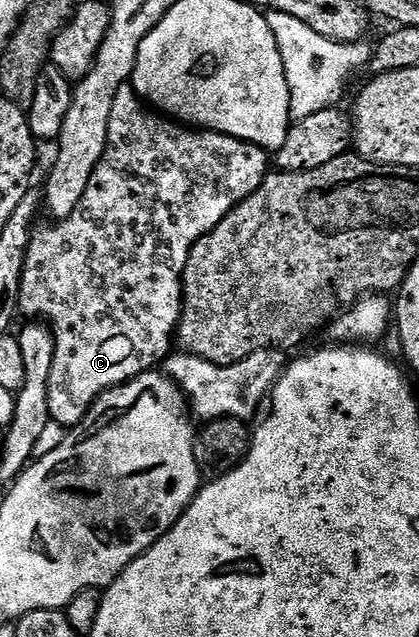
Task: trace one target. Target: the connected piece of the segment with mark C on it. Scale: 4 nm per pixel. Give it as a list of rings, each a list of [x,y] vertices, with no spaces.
[[[130,83],[123,85],[121,91],[117,91],[117,99],[113,99],[113,115],[109,115],[107,146],[103,152],[103,158],[97,163],[89,179],[89,185],[85,187],[85,193],[81,195],[81,203],[77,203],[73,215],[69,215],[64,221],[50,223],[51,225],[40,224],[32,232],[19,284],[18,312],[22,316],[24,313],[27,319],[42,319],[55,337],[53,371],[49,371],[49,415],[56,426],[58,424],[67,425],[66,427],[78,425],[79,420],[91,410],[91,405],[102,393],[115,389],[143,373],[152,372],[158,366],[155,364],[159,360],[160,364],[172,352],[179,327],[179,316],[183,313],[183,272],[191,254],[191,248],[206,233],[213,231],[213,227],[217,227],[217,223],[221,223],[221,219],[225,219],[225,215],[229,215],[233,207],[249,199],[249,195],[253,195],[253,191],[261,187],[268,172],[268,150],[251,145],[247,141],[238,141],[235,137],[224,133],[200,131],[198,128],[176,123],[148,108],[136,93],[135,86]]]

